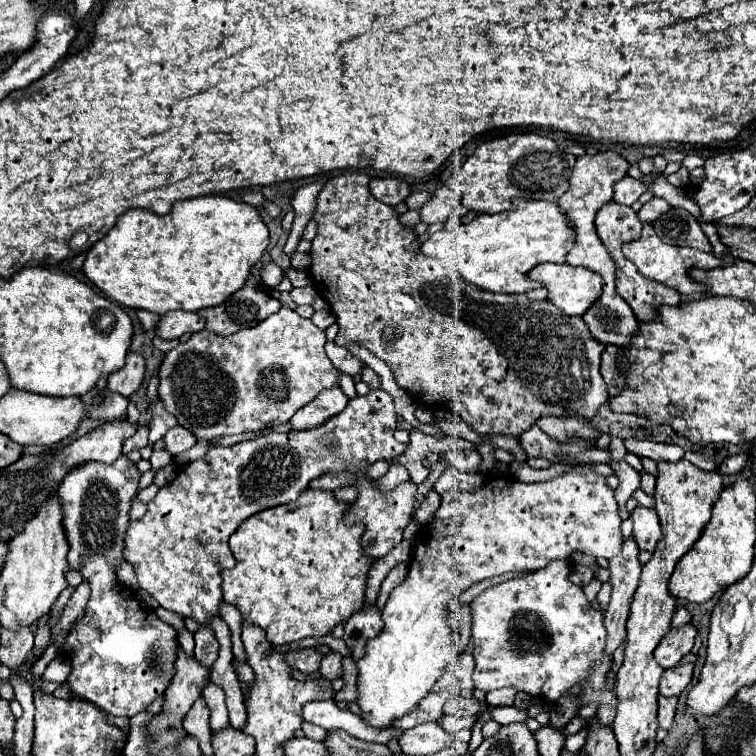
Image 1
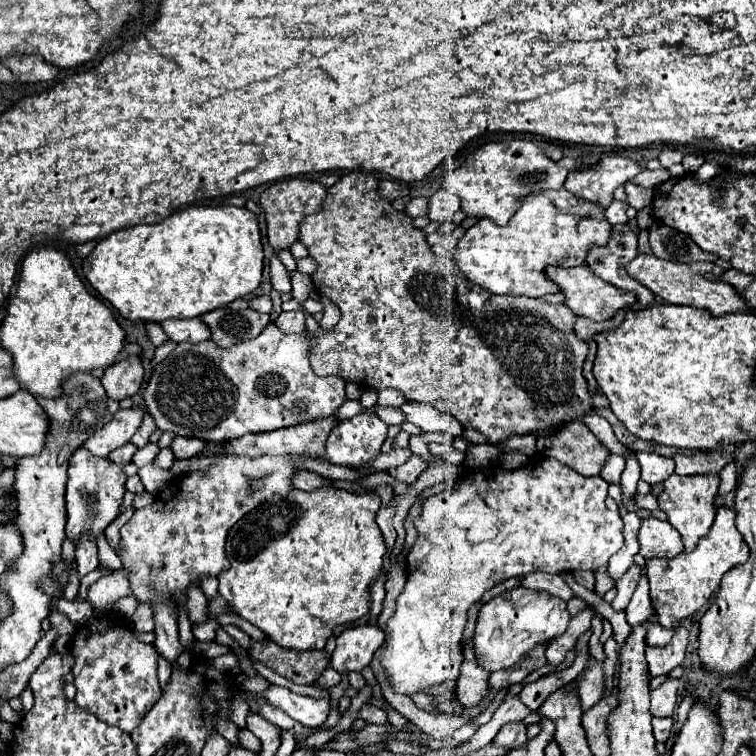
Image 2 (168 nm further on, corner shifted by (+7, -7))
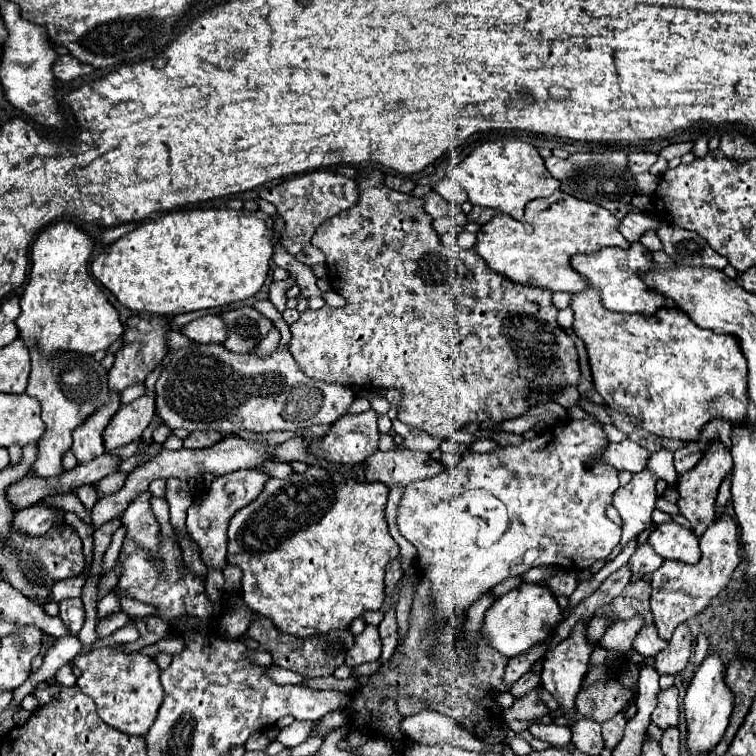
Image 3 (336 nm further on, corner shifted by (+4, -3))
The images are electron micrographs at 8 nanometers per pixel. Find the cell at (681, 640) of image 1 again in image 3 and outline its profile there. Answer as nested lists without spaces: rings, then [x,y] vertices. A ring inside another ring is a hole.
[[[683,623],[673,631],[669,645],[661,653],[657,653],[655,669],[659,671],[659,675],[665,675],[665,673],[677,675],[687,667],[691,651],[693,651],[693,637],[689,627]]]

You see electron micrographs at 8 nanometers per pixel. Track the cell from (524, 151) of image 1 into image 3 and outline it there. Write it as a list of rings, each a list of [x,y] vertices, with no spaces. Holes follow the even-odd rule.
[[[509,139],[509,141],[487,141],[471,151],[467,159],[457,163],[449,175],[457,179],[469,195],[473,205],[491,207],[497,213],[507,213],[513,219],[523,219],[523,207],[539,197],[549,197],[559,181],[549,175],[545,163],[537,149],[529,143]]]

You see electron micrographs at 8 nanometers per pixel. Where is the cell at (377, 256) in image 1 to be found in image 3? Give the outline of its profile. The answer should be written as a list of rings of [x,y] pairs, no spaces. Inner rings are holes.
[[[373,171],[367,177],[357,177],[361,197],[359,203],[331,219],[327,219],[313,235],[311,243],[313,247],[319,247],[327,257],[327,269],[329,269],[329,283],[331,289],[347,299],[347,305],[343,309],[307,309],[293,325],[291,325],[291,343],[289,351],[295,357],[297,365],[305,375],[317,381],[325,383],[341,383],[347,387],[365,387],[365,389],[401,389],[403,401],[399,405],[399,419],[411,427],[417,427],[425,431],[431,437],[447,439],[457,429],[463,429],[469,423],[481,423],[481,421],[507,421],[521,417],[529,411],[527,405],[527,393],[533,389],[563,389],[565,385],[577,385],[579,381],[579,363],[577,363],[577,351],[573,341],[565,335],[565,331],[557,325],[557,309],[551,303],[551,291],[541,287],[527,287],[521,283],[515,283],[487,267],[483,259],[473,249],[461,249],[459,245],[445,247],[441,243],[441,235],[433,229],[433,219],[425,213],[423,205],[425,201],[421,197],[405,195],[399,191],[393,191],[385,187],[381,171]]]

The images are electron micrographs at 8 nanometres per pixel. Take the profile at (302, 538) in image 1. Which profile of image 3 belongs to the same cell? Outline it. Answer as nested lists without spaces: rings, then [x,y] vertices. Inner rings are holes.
[[[311,465],[305,473],[293,473],[287,479],[269,479],[265,483],[265,489],[261,495],[249,503],[247,507],[239,509],[235,517],[229,523],[229,549],[227,549],[227,561],[231,565],[239,565],[243,569],[243,599],[245,603],[259,615],[269,617],[283,633],[291,633],[295,637],[311,637],[315,633],[329,633],[331,629],[345,629],[351,625],[353,619],[363,617],[365,611],[377,611],[383,605],[385,599],[385,567],[389,561],[393,561],[399,555],[399,545],[389,535],[387,523],[385,523],[385,503],[387,503],[389,489],[383,483],[361,483],[357,479],[347,479],[339,471],[329,471],[317,465]]]

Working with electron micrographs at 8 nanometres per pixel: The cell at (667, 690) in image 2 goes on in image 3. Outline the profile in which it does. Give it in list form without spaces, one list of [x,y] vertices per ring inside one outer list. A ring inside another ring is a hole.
[[[669,687],[669,689],[659,693],[659,703],[657,703],[657,709],[653,711],[651,719],[663,731],[667,727],[677,727],[677,723],[679,723],[679,701],[677,701],[677,689],[675,687]]]

